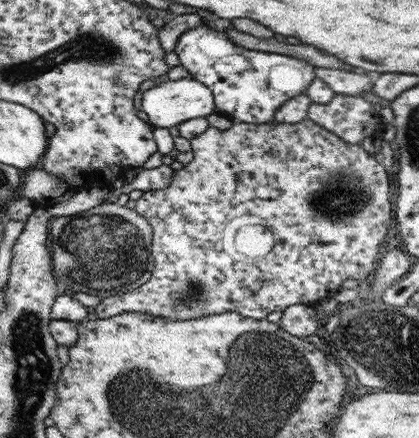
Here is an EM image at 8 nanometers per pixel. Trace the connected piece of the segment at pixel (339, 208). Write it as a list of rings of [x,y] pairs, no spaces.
[[[309,118],[295,124],[264,124],[233,121],[229,129],[219,130],[214,127],[206,129],[201,135],[190,140],[195,157],[191,162],[172,175],[171,183],[165,189],[144,191],[144,194],[131,205],[135,212],[146,217],[153,225],[153,257],[155,259],[153,275],[145,285],[133,292],[102,298],[95,307],[94,317],[109,319],[123,313],[148,313],[156,317],[176,319],[197,319],[204,315],[215,315],[226,311],[239,312],[251,319],[263,319],[273,311],[284,311],[295,304],[312,305],[326,297],[334,297],[345,279],[356,279],[362,284],[369,281],[369,273],[373,274],[373,261],[379,255],[379,247],[387,237],[387,227],[391,221],[391,201],[389,201],[389,181],[383,165],[375,157],[371,157],[362,145],[347,143],[343,138],[330,132]]]

